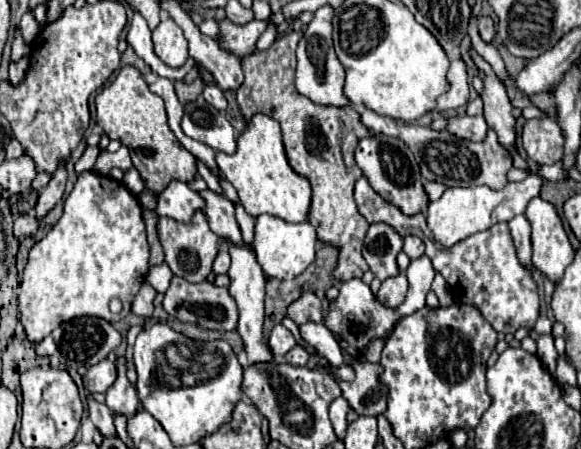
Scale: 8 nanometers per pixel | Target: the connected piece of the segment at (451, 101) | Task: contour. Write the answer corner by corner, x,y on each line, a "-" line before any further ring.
461,57
451,61
447,81
449,81
449,91
437,99
437,111
459,109
469,99
469,75
467,75
467,65

